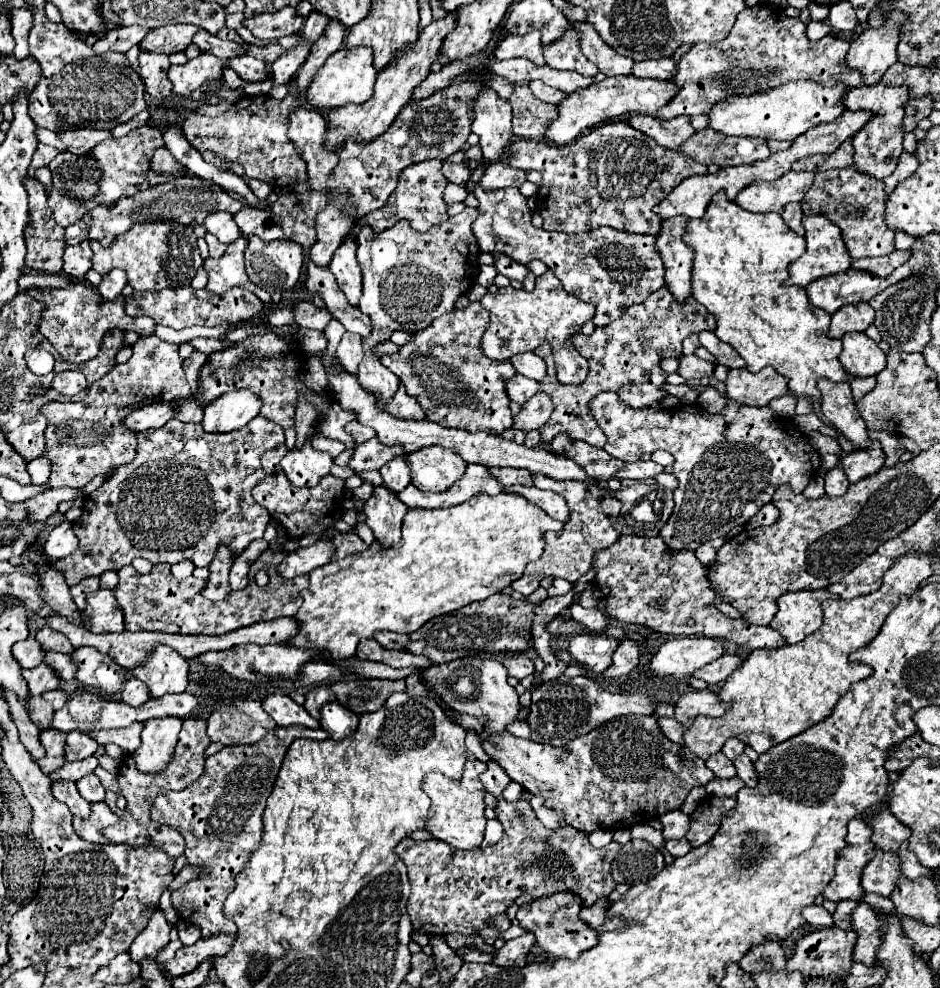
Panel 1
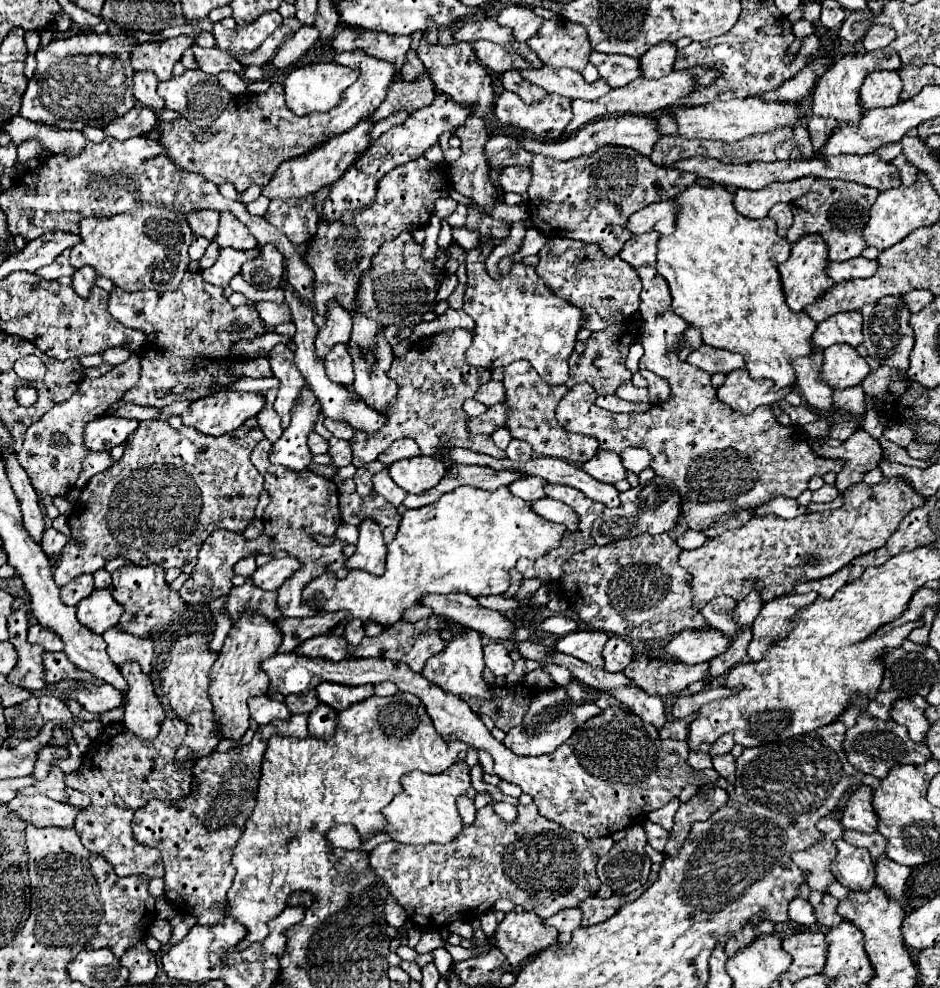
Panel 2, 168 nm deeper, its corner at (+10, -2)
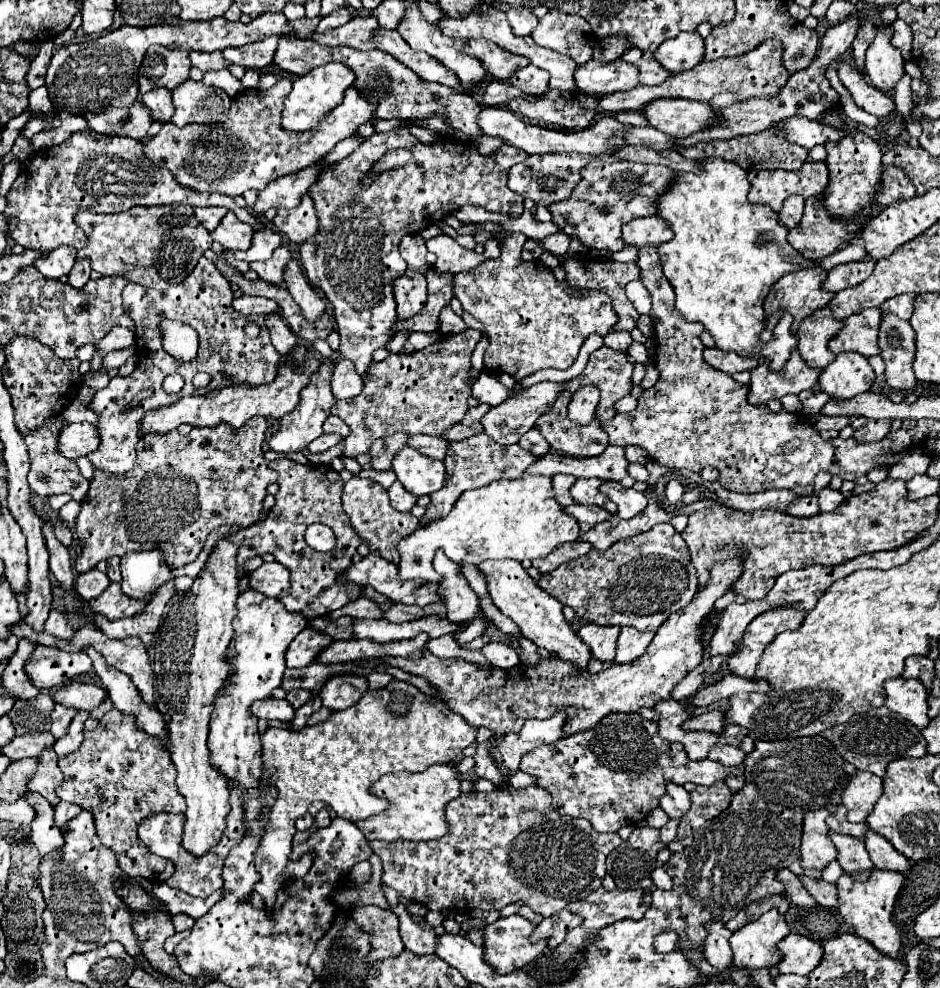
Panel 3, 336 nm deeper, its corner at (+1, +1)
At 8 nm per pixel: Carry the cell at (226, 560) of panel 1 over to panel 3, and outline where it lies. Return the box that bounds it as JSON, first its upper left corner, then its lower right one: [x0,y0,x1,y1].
[226,459,362,619]

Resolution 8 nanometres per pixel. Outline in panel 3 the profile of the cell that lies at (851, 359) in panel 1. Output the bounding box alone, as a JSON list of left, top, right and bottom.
[818,353,874,401]

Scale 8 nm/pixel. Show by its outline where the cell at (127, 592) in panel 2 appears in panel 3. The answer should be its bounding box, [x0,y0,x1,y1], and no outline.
[120,549,170,599]

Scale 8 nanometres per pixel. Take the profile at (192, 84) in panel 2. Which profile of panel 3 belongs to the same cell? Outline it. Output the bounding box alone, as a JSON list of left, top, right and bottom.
[172,79,232,127]

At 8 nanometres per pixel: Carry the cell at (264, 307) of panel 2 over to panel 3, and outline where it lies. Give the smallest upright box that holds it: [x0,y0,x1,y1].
[232,295,278,315]

